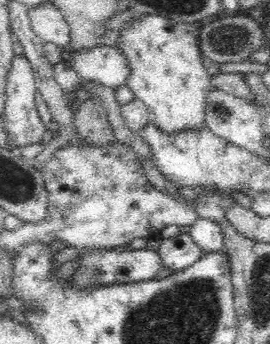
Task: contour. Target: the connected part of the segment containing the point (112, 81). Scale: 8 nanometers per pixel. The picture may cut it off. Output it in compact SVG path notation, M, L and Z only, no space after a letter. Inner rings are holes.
M102 44L73 53L63 51L61 56L83 81L94 80L114 89L127 84L129 66L117 47Z

